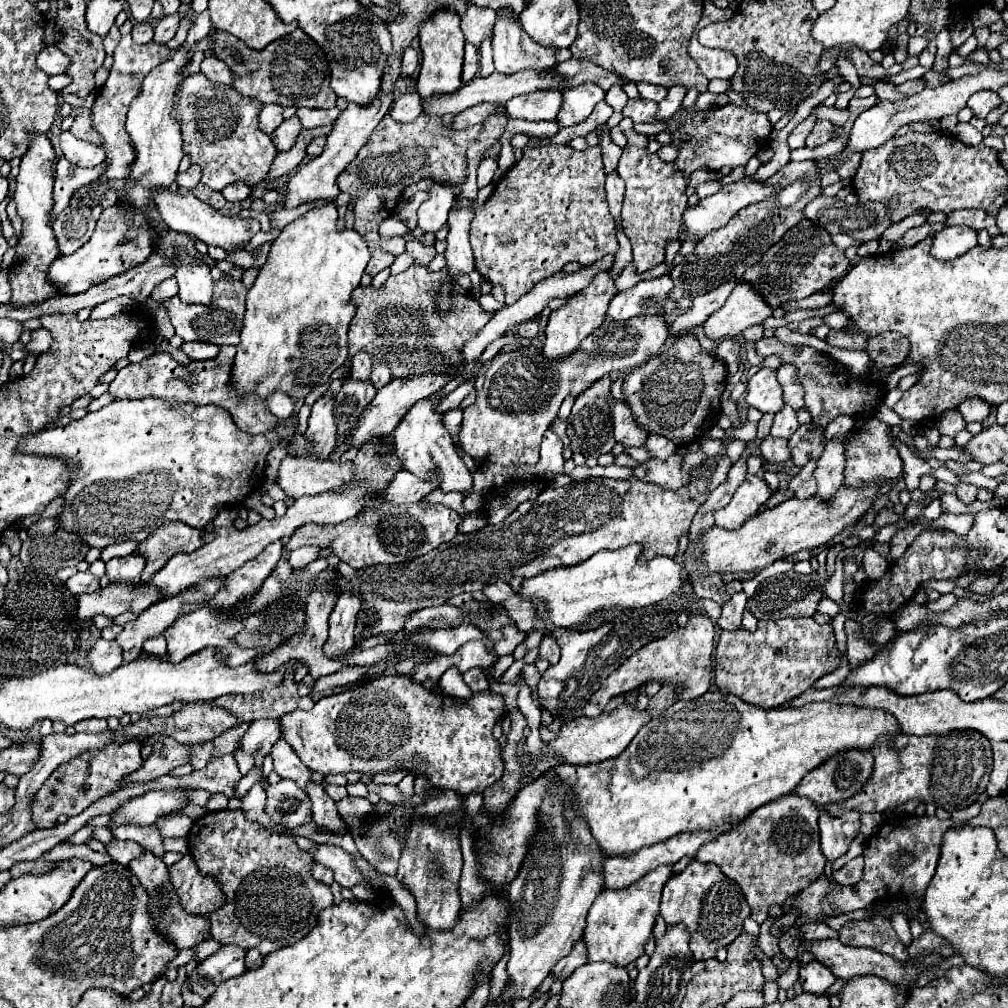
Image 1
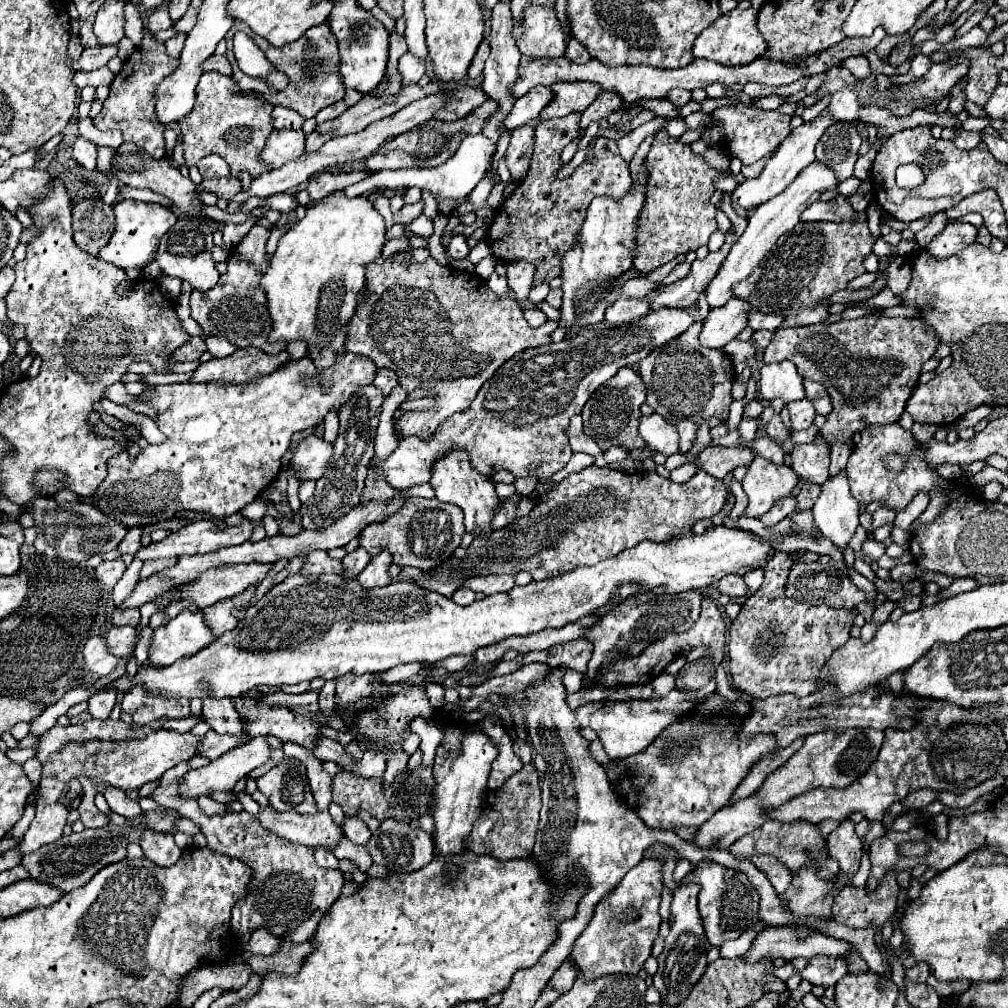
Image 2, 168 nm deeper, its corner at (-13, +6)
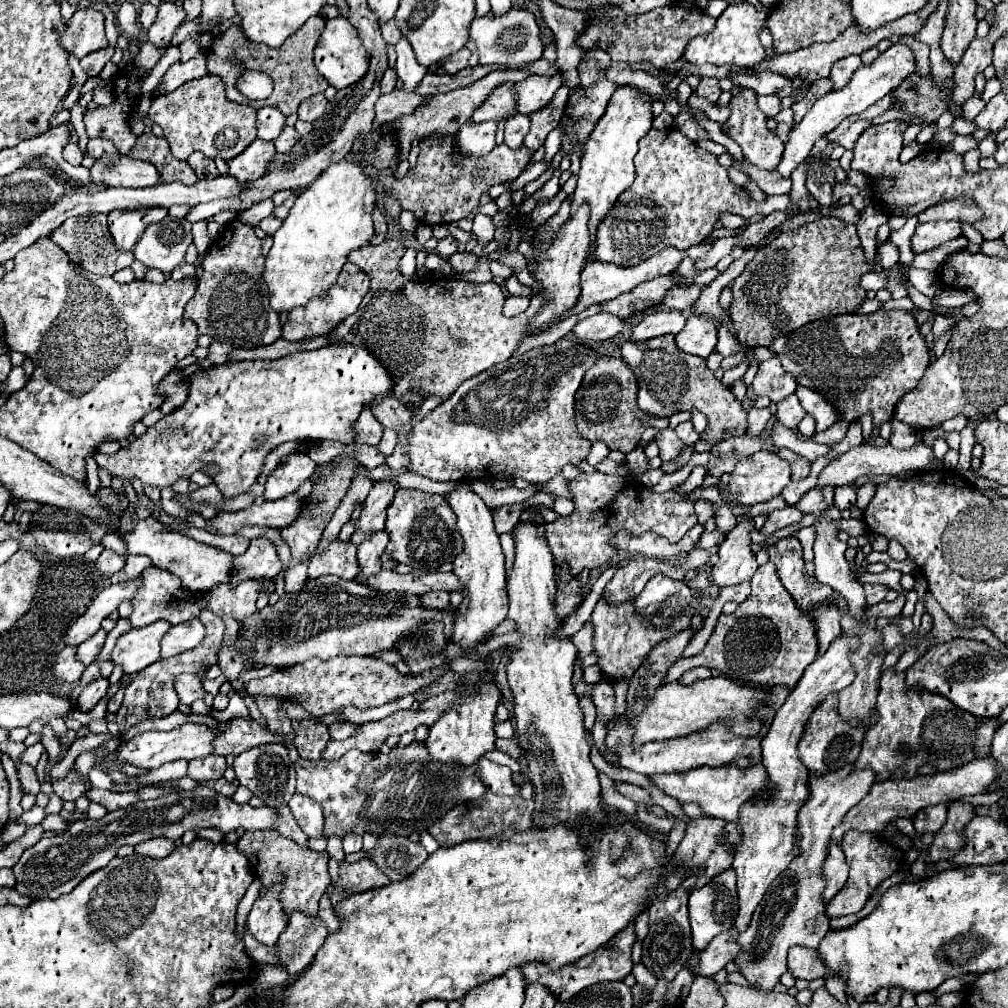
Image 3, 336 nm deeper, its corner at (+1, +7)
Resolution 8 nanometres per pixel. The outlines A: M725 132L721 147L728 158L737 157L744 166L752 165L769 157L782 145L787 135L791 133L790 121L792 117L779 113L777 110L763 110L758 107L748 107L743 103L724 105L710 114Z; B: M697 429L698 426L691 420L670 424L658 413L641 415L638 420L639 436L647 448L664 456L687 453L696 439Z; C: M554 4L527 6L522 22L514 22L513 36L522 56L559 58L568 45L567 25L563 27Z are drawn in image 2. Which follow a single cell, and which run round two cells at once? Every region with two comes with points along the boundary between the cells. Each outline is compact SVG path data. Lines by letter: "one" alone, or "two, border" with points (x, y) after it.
A: one
B: two, border (676, 424), (678, 438), (678, 452)
C: one

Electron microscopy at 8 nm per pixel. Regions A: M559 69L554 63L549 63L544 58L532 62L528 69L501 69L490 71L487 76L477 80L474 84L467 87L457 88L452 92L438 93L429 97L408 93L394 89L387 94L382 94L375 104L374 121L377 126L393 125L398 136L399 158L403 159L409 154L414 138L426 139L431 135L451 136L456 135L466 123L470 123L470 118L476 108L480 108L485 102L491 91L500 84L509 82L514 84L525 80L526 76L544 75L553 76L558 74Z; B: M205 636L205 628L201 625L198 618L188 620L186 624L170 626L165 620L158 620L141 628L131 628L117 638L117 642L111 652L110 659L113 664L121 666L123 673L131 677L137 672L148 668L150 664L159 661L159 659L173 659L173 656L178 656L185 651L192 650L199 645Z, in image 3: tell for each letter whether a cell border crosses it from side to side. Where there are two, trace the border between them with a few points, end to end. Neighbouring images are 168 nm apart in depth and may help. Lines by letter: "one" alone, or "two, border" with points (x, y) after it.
A: two, border (426, 97), (411, 113), (402, 115), (394, 124)
B: two, border (172, 627), (160, 640), (160, 658)

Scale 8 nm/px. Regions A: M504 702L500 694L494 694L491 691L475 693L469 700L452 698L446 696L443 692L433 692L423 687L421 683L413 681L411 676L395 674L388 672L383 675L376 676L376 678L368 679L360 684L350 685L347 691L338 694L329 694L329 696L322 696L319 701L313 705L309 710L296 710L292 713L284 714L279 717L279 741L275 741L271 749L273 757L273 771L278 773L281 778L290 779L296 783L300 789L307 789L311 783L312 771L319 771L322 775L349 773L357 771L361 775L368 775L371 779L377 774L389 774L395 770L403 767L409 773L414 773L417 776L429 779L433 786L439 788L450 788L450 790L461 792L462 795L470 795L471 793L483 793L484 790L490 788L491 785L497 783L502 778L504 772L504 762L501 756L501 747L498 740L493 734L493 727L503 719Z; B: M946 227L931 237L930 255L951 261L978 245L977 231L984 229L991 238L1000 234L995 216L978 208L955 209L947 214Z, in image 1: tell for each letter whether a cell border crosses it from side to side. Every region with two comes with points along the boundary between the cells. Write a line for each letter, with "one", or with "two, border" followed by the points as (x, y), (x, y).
A: two, border (280, 739), (290, 747), (301, 762), (311, 771)
B: two, border (946, 226), (965, 225), (976, 231)

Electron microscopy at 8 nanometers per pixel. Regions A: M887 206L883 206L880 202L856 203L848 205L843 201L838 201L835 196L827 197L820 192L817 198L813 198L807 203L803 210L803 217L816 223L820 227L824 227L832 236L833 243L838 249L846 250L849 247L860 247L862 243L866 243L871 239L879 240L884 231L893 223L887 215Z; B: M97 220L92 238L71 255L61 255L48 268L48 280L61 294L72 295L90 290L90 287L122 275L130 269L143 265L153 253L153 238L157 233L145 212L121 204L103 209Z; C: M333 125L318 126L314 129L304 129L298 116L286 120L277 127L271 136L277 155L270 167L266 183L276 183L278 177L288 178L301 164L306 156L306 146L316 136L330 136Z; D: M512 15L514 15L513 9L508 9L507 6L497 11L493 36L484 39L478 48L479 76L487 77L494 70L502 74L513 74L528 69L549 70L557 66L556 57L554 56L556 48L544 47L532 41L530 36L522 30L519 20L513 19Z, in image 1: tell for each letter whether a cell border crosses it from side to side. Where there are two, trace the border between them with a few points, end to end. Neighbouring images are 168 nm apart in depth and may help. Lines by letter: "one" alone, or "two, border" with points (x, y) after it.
A: two, border (831, 234), (845, 233), (863, 242)
B: one
C: two, border (302, 127), (295, 138), (294, 144), (289, 149), (278, 153)
D: two, border (491, 37), (492, 61), (495, 69)

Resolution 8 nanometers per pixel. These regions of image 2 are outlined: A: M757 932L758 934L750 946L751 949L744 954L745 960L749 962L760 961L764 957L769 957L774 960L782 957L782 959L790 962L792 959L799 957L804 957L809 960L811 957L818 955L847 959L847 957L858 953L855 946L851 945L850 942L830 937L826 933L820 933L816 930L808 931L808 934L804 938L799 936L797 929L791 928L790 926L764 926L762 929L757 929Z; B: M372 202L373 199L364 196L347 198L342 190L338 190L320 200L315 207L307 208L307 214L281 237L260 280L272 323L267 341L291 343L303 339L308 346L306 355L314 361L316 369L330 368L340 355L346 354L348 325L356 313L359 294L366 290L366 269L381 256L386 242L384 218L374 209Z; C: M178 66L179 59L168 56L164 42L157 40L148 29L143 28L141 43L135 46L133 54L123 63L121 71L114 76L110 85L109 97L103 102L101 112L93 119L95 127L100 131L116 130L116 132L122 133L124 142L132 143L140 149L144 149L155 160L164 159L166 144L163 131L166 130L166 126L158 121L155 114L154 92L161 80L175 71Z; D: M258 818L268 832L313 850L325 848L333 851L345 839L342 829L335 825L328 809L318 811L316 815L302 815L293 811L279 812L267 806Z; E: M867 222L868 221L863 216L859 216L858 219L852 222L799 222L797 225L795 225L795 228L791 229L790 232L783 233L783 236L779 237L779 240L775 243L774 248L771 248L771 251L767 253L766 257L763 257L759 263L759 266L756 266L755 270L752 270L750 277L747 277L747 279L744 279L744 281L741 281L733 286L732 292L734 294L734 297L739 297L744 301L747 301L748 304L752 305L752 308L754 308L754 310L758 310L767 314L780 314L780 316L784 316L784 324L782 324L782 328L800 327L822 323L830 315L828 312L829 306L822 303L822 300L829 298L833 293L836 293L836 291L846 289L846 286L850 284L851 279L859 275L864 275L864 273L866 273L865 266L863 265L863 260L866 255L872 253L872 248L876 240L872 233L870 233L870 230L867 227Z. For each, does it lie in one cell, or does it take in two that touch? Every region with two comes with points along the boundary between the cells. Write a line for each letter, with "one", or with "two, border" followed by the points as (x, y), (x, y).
A: one
B: one
C: one
D: one
E: one

